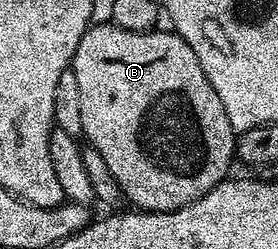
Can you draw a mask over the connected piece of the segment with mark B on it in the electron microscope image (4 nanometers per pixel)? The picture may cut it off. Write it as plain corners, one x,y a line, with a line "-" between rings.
105,24
105,26
89,25
88,30
82,36
78,48
72,57
70,69
77,80
79,91
79,107
82,116
83,137
87,145
98,148
102,155
102,160
106,160
106,168
110,168
110,176
118,182
122,188
125,199
129,203
133,202
135,209
140,212
150,214
161,214
177,210
183,206
189,206
194,200
206,196
220,182
229,177
228,169
234,163
236,153
237,131
232,129
230,116
226,116
226,108
222,108
222,100
218,100
218,93
214,90
214,85
206,78
206,72
202,72
202,67
198,62
198,57
194,54
193,48
190,48
186,40
171,29
157,28
142,32
126,32
122,28

